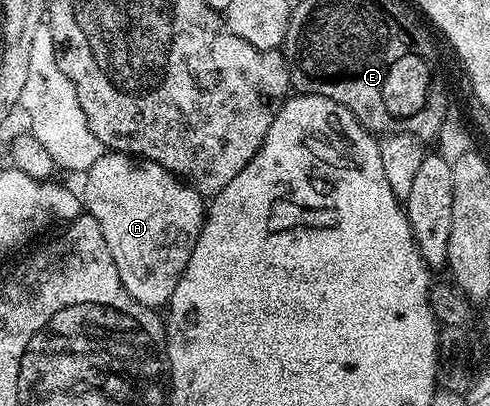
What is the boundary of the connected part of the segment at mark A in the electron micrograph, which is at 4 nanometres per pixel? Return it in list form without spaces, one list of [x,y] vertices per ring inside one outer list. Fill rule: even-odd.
[[[117,152],[104,153],[100,160],[96,160],[96,164],[92,164],[92,168],[85,172],[84,179],[86,179],[86,183],[83,184],[82,190],[80,189],[80,197],[84,203],[85,213],[92,215],[96,224],[100,224],[100,228],[104,232],[104,240],[108,244],[108,252],[112,252],[112,260],[116,260],[116,268],[120,272],[120,280],[124,284],[124,288],[128,288],[128,292],[133,298],[140,300],[140,304],[151,308],[165,307],[170,301],[184,268],[188,268],[188,260],[192,256],[192,248],[196,248],[196,240],[202,236],[202,223],[208,213],[202,195],[196,193],[190,187],[189,182],[183,182],[171,170],[164,169],[160,164],[139,160],[131,155]]]

